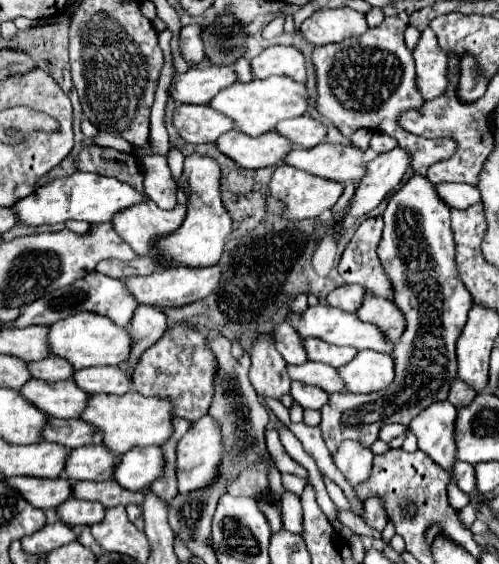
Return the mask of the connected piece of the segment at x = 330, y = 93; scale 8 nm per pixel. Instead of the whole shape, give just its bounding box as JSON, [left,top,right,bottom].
[311,18,457,176]

